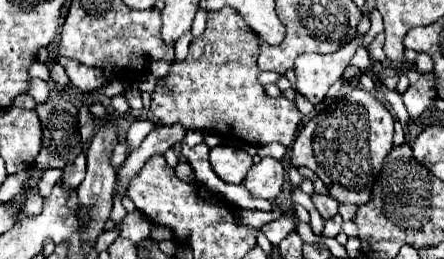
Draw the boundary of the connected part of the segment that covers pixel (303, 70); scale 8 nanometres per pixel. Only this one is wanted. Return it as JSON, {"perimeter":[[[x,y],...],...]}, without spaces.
{"perimeter":[[[358,33],[342,49],[328,53],[328,55],[318,55],[318,53],[300,55],[294,63],[296,91],[302,93],[314,105],[320,103],[326,97],[328,89],[342,77],[350,59],[358,51],[362,39],[364,39],[364,35]]]}

